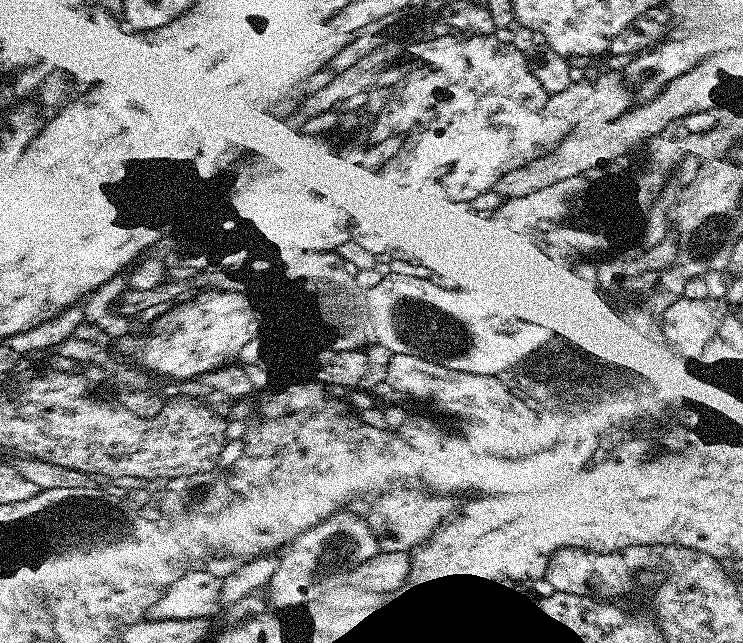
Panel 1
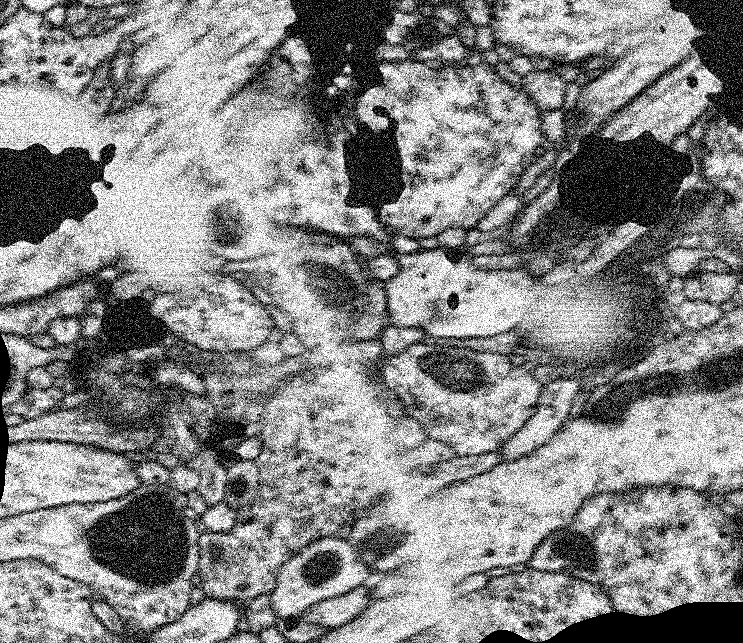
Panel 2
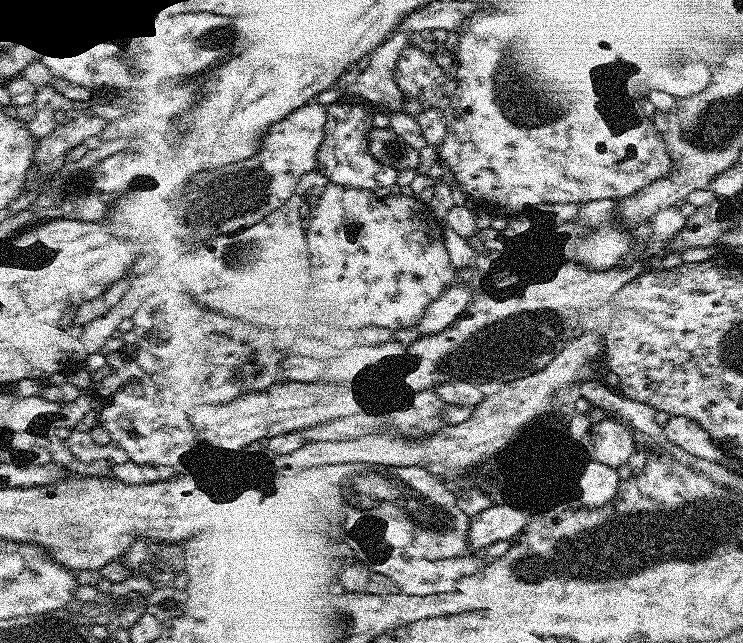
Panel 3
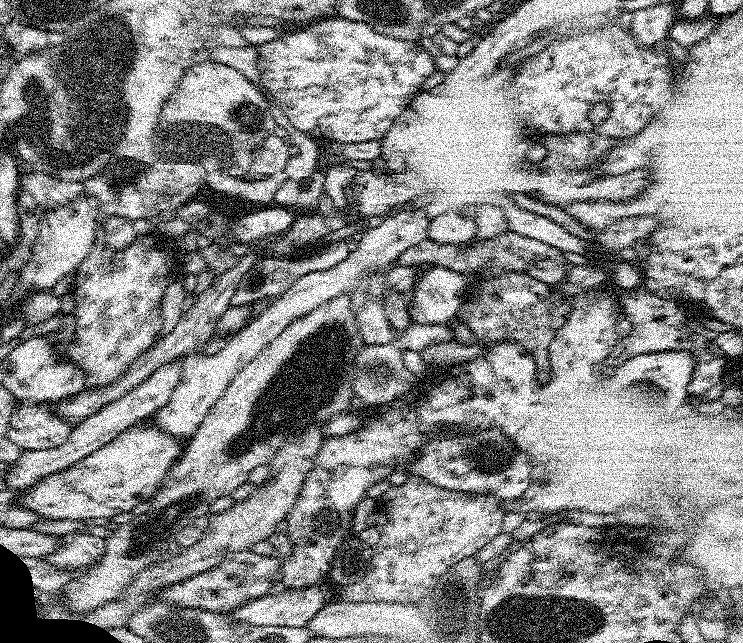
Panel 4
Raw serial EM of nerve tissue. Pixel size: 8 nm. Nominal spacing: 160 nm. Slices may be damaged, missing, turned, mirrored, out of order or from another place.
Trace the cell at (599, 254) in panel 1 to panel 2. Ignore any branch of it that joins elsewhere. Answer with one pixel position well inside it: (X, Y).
(436, 291)

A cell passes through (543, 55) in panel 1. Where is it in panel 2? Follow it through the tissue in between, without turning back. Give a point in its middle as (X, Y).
(546, 89)

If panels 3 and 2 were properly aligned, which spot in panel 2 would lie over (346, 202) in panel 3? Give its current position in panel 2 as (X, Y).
(393, 84)

